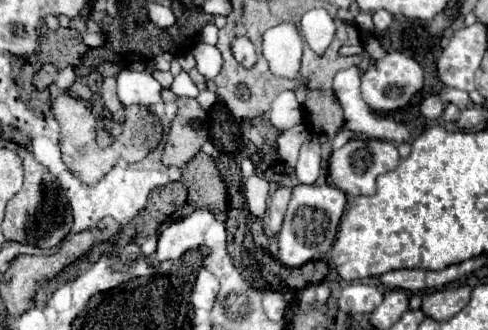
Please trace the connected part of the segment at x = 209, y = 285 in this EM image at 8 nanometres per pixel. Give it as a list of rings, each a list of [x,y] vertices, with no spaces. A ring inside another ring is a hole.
[[[202,268],[198,272],[198,280],[192,290],[192,306],[202,308],[202,310],[212,310],[212,304],[218,294],[218,280],[212,272]]]

